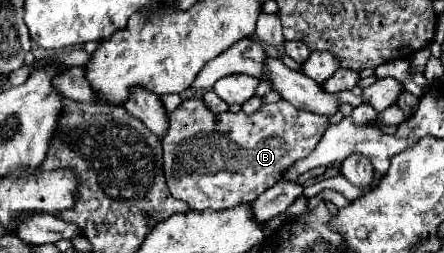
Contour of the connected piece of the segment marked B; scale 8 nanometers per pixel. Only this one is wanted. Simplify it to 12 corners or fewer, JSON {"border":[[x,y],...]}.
{"border":[[286,101],[168,113],[170,193],[192,211],[254,201],[312,153],[328,115]]}

